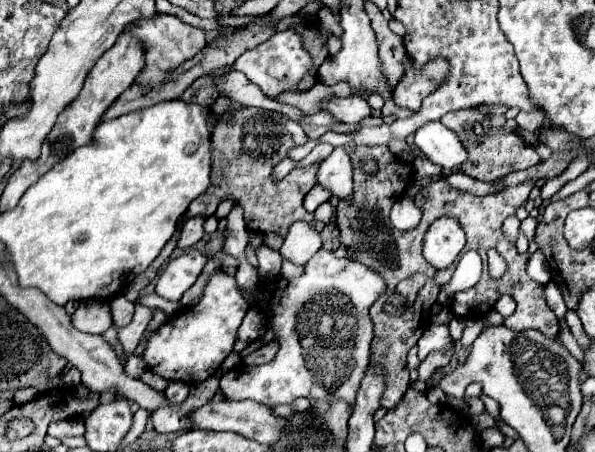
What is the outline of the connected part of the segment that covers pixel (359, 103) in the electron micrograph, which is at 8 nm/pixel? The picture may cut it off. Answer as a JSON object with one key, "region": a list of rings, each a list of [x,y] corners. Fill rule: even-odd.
{"region":[[[352,94],[348,98],[332,98],[324,104],[324,110],[328,110],[332,116],[346,124],[360,124],[364,118],[370,118],[370,104],[366,98]]]}

